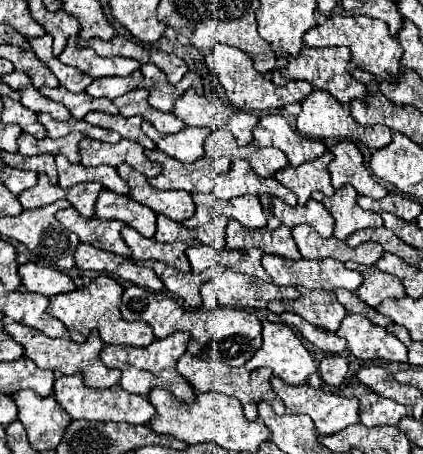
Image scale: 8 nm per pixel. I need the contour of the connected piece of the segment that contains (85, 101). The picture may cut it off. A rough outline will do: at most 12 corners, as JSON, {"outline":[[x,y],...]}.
{"outline":[[64,86],[40,88],[40,94],[64,104],[82,120],[92,110],[118,114],[112,100],[74,94]]}

